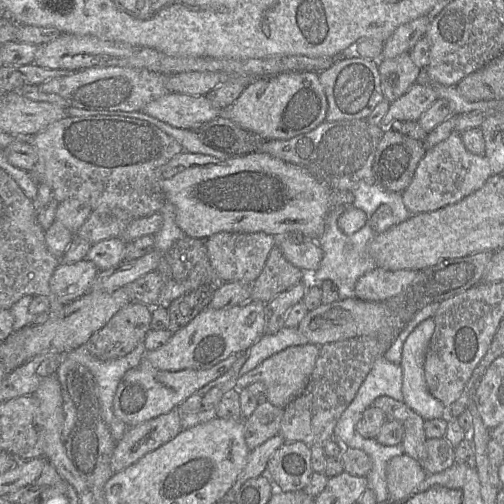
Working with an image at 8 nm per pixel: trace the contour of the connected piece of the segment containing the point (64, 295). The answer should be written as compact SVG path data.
M87 259L73 264L60 263L49 281L50 290L61 304L70 304L90 290L98 273L99 269L96 265Z

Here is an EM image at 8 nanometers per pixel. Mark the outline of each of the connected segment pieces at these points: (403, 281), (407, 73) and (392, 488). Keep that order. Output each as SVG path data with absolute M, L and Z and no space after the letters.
M376 267L363 274L355 284L355 297L364 301L384 302L403 292L419 270L386 270Z
M403 53L392 59L380 59L378 67L383 98L390 103L405 94L420 74L410 53Z
M403 453L393 457L386 466L389 499L401 500L416 491L428 476L424 468Z

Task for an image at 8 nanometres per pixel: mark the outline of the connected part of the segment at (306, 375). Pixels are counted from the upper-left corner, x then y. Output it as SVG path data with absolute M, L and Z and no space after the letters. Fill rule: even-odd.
M305 344L288 347L281 352L274 354L260 363L256 368L239 376L235 389L248 388L255 382L262 382L267 388L267 401L276 407L285 408L294 400L306 387L319 355L320 346Z

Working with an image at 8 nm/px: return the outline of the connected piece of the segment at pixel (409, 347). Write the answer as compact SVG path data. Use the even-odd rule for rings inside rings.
M434 318L420 323L404 342L400 362L403 370L403 401L424 420L445 418L447 415L447 409L441 401L429 392L424 375L425 356L434 329Z

